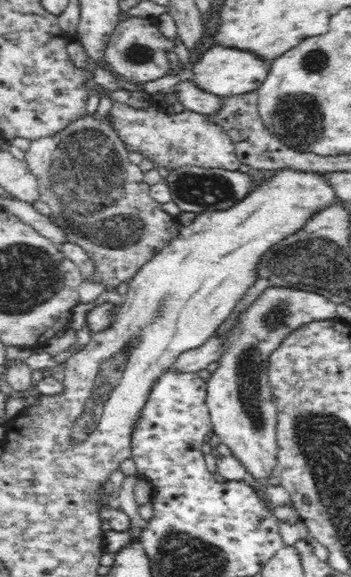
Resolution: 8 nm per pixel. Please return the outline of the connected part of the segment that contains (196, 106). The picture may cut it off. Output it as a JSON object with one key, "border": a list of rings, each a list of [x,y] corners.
{"border":[[[194,81],[178,82],[179,100],[186,110],[204,115],[216,115],[223,110],[222,97],[216,96],[200,86]]]}

